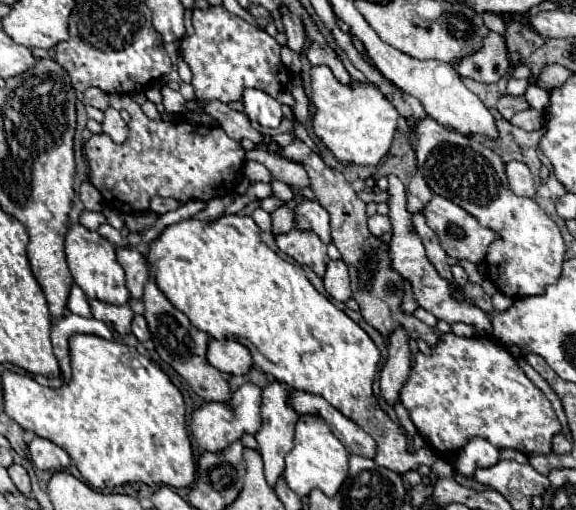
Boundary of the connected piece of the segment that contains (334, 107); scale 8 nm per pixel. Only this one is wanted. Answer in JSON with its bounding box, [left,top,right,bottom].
[311,67,399,165]

